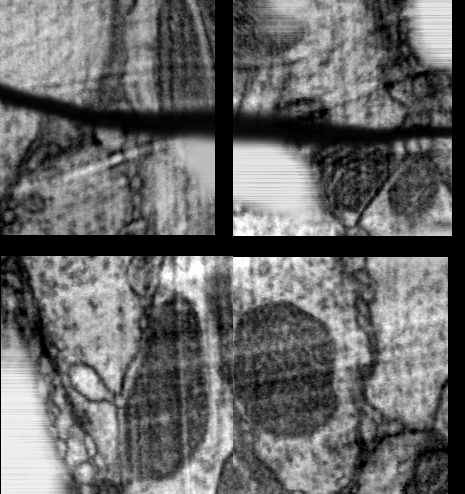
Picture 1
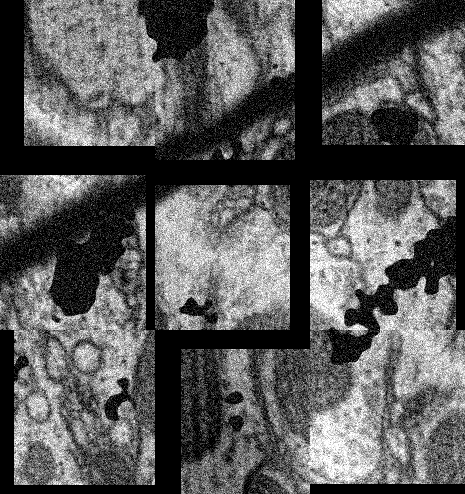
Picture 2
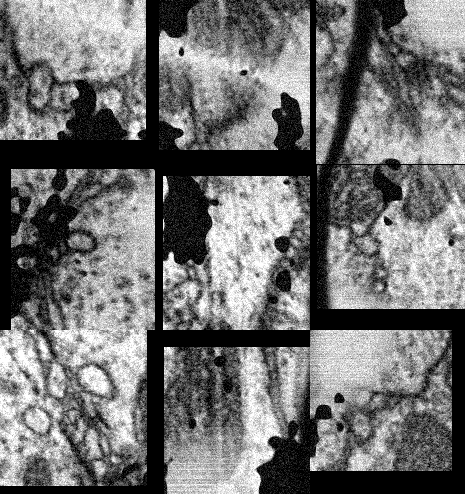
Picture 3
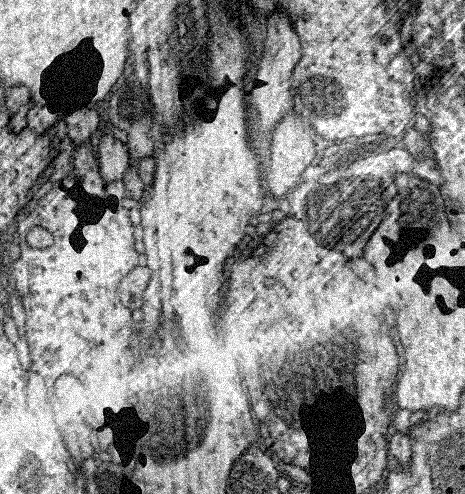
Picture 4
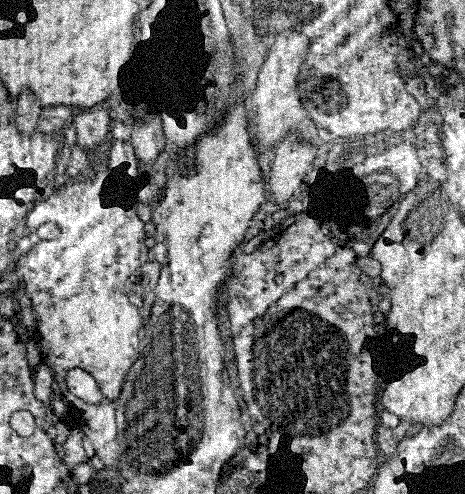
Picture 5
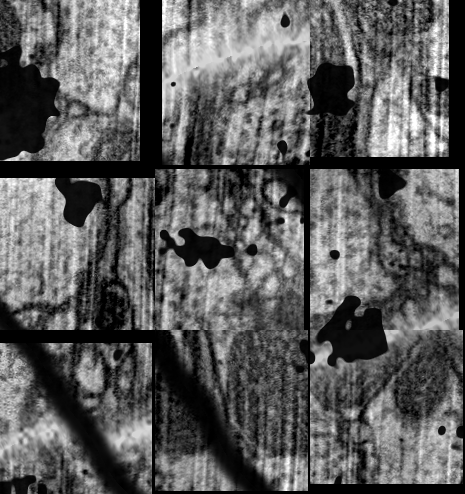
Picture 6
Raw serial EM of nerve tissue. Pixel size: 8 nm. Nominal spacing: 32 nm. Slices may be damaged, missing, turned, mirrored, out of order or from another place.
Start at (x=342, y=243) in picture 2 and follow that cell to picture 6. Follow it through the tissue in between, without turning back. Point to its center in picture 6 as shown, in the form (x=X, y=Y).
(x=360, y=432)

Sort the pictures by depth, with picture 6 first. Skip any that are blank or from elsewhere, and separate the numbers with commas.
6, 1, 5, 3, 4, 2

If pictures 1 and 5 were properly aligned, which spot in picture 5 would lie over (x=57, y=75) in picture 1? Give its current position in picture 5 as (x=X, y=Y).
(x=77, y=64)

